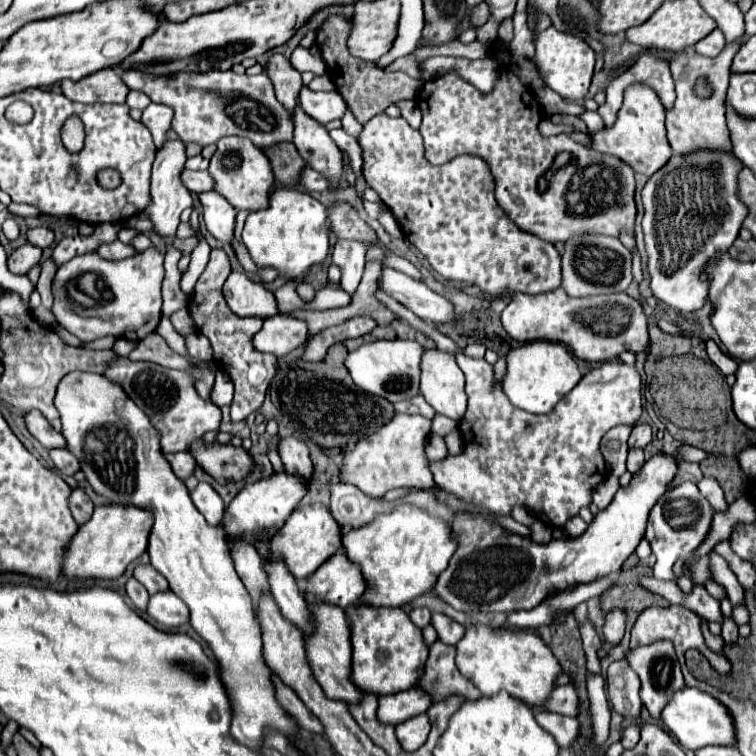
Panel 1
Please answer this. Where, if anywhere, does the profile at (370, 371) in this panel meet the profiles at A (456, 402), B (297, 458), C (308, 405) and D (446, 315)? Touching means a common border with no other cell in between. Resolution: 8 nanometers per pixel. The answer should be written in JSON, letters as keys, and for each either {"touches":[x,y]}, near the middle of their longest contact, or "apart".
{"A":{"touches":[420,370]},"B":"apart","C":{"touches":[353,379]},"D":"apart"}

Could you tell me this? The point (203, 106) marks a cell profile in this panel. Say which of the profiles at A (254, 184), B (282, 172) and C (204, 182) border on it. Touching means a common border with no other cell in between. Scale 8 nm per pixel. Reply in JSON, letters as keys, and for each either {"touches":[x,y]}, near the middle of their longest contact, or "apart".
{"A":{"touches":[243,137]},"B":{"touches":[278,143]},"C":"apart"}

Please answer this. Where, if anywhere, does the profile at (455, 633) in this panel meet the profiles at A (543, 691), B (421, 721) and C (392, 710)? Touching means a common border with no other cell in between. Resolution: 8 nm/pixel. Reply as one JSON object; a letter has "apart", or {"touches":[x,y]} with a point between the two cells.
{"A":{"touches":[462,636]},"B":"apart","C":"apart"}

